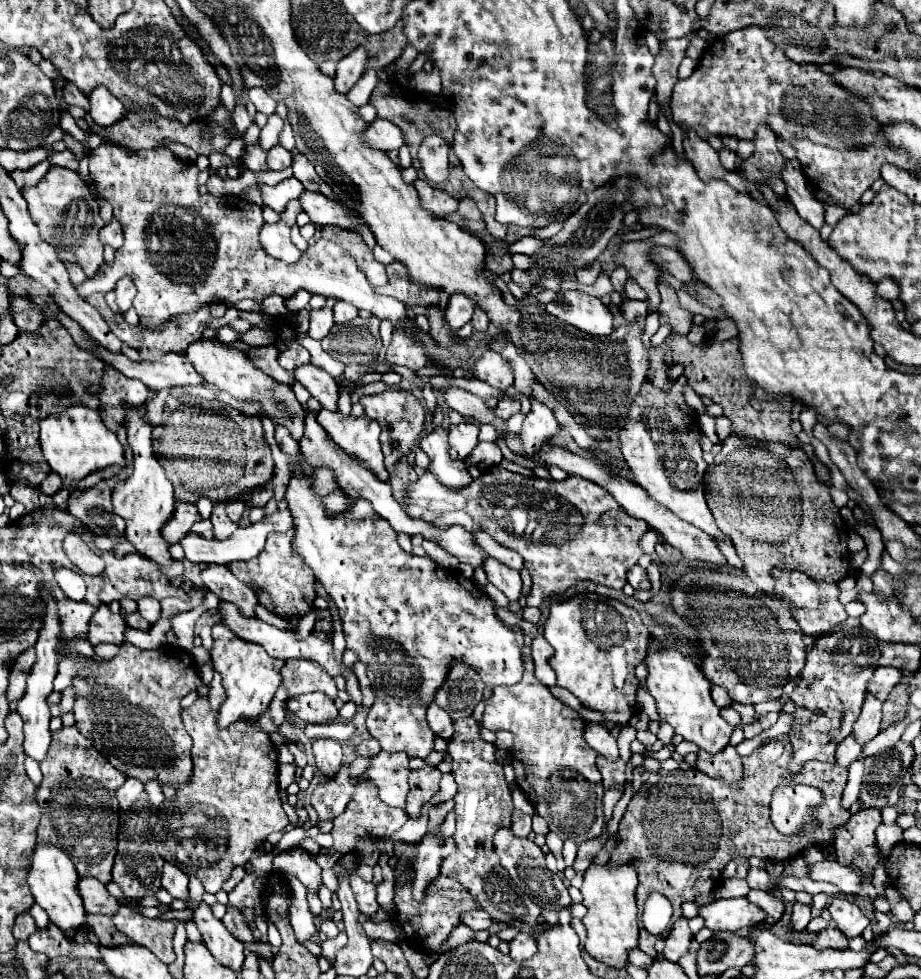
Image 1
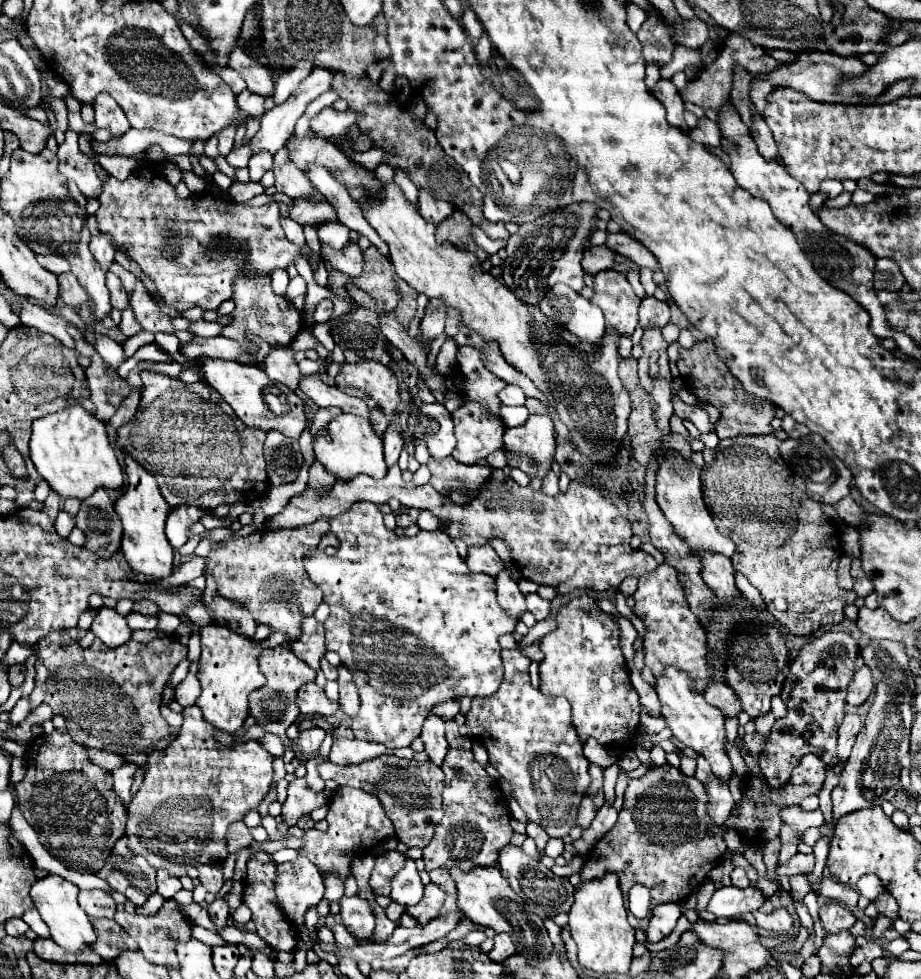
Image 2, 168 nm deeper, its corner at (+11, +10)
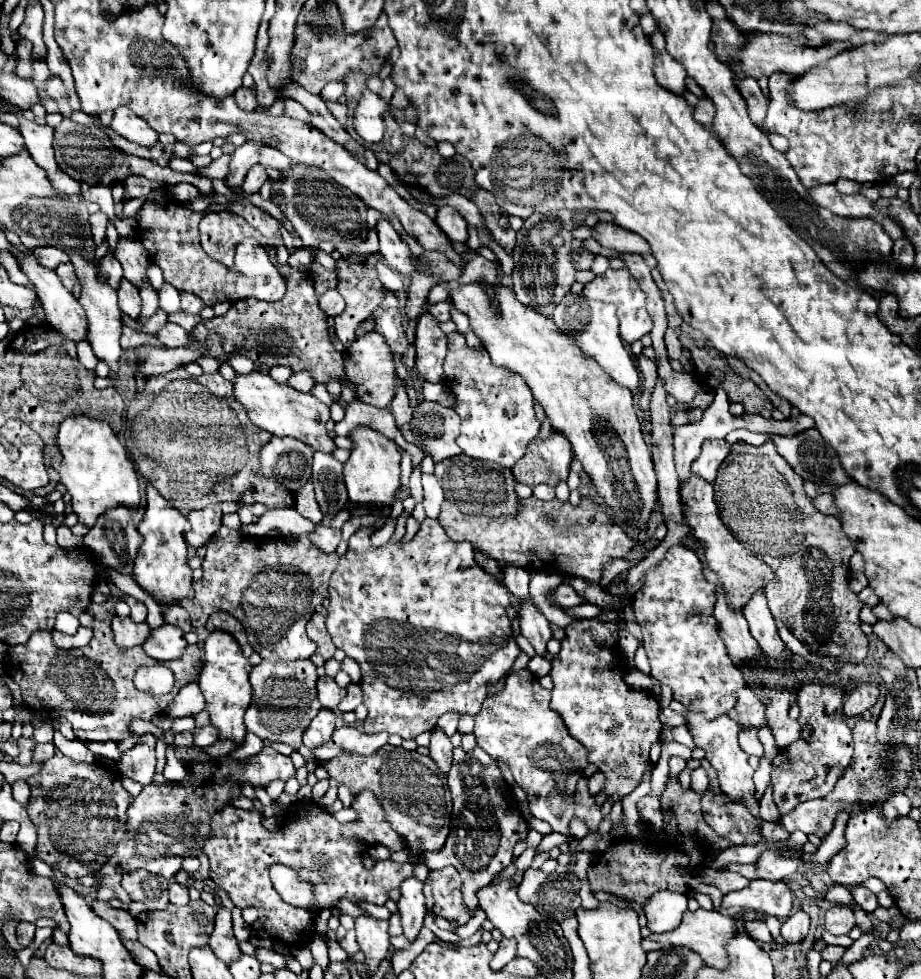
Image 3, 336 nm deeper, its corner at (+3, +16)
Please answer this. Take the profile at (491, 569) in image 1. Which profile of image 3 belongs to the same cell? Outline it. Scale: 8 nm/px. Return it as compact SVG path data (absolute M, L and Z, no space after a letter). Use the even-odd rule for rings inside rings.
M527 598L527 600L521 602L519 616L521 616L521 636L531 642L531 646L535 648L535 654L545 656L547 642L551 640L549 622L539 612L539 608L533 604L531 598Z

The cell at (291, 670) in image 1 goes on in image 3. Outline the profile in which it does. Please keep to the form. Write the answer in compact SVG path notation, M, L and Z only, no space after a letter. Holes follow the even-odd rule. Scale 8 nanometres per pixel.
M263 660L259 666L251 670L251 686L253 700L245 712L245 726L249 732L257 734L261 740L285 742L293 750L301 746L301 736L313 716L321 710L321 702L317 700L317 668L311 660L295 660L295 662L269 662Z

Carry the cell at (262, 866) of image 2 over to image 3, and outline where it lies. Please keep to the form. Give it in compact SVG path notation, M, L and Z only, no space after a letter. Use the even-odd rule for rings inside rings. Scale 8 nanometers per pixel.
M363 790L357 798L353 798L353 808L359 810L357 822L341 824L325 810L321 816L321 806L313 800L297 800L289 808L295 810L289 812L289 816L283 820L283 826L277 832L269 832L261 824L261 814L257 812L257 808L241 810L229 806L221 812L215 812L211 820L213 834L205 838L203 852L209 856L209 878L217 884L217 888L223 890L237 908L257 908L257 922L263 926L269 938L292 945L298 944L296 942L304 943L305 936L311 934L313 911L332 909L341 898L347 898L355 904L385 904L389 900L389 890L399 888L401 882L371 882L371 872L363 866L361 852L373 844L383 844L391 850L399 850L405 846L405 842L389 826L379 798L373 796L369 790ZM273 864L283 864L298 870L305 869L305 876L314 886L314 909L293 908L291 904L281 900L281 896L269 880L269 868Z

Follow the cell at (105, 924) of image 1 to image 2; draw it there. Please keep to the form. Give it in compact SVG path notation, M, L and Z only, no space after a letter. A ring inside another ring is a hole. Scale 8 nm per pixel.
M111 918L93 920L93 928L97 934L97 942L93 942L93 950L105 960L111 962L123 950L137 950L137 942Z

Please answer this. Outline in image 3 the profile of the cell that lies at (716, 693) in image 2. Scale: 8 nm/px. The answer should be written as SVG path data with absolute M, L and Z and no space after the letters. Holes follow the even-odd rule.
M747 686L739 690L739 700L735 704L735 710L739 714L739 724L743 730L747 730L747 728L759 730L763 726L769 726L765 720L765 704Z

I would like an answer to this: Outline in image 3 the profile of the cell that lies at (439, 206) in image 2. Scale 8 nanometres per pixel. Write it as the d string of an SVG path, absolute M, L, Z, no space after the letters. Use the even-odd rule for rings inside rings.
M439 208L437 220L439 228L451 238L451 242L457 244L465 244L469 240L469 232L467 232L467 222L463 220L463 216L459 212L455 212L453 208Z

